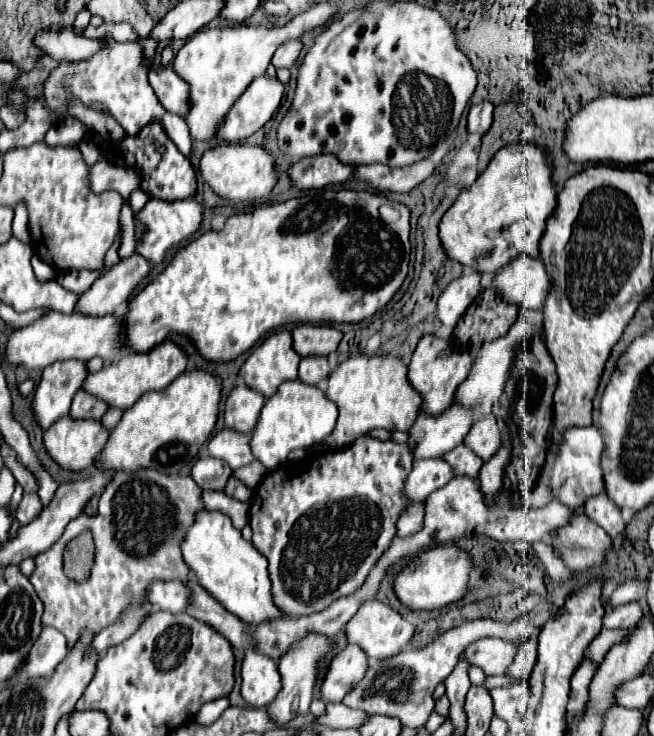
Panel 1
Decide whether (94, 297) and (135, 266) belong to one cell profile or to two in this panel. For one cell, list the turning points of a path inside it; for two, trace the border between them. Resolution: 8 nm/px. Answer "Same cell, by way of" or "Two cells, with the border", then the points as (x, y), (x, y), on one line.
Same cell, by way of (112, 277)

